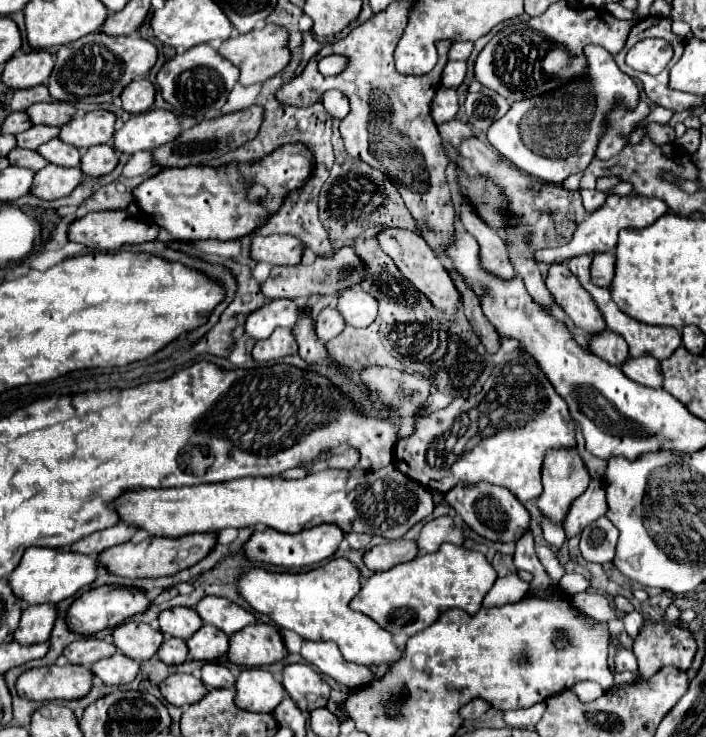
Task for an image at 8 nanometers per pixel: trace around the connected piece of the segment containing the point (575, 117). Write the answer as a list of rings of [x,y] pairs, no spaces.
[[[587,46],[585,56],[589,60],[589,74],[585,80],[579,80],[579,94],[561,90],[515,102],[511,110],[487,130],[489,144],[529,176],[561,184],[569,174],[583,172],[593,160],[599,136],[605,132],[605,114],[615,102],[623,102],[629,108],[637,106],[637,84],[617,68],[605,48]]]

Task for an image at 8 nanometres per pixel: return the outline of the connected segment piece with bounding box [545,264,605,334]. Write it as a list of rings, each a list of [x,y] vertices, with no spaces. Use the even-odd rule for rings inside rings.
[[[553,264],[545,280],[555,302],[567,312],[571,322],[579,328],[585,328],[589,334],[605,330],[605,320],[591,300],[589,292],[579,284],[579,280],[563,264]]]

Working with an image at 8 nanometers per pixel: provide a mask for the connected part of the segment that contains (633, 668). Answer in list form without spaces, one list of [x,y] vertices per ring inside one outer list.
[[[611,636],[609,642],[611,642],[611,644],[615,646],[615,650],[617,650],[617,654],[615,654],[615,666],[617,666],[617,670],[619,670],[619,672],[629,670],[629,672],[635,674],[635,680],[637,680],[637,682],[643,682],[643,678],[641,678],[641,674],[639,674],[639,670],[637,670],[637,658],[635,658],[635,654],[633,654],[631,650],[627,650],[627,648],[621,648],[621,642],[619,642],[615,636]]]

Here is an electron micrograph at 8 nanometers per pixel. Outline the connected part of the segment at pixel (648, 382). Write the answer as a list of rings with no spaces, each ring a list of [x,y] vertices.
[[[641,356],[641,358],[627,358],[625,364],[621,364],[621,370],[625,376],[629,376],[633,382],[649,388],[661,388],[663,376],[659,370],[659,360],[653,356]]]

